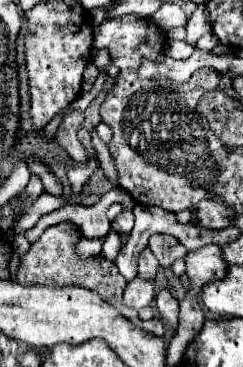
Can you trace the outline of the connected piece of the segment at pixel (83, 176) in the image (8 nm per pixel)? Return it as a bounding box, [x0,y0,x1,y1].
[67,158,97,197]

